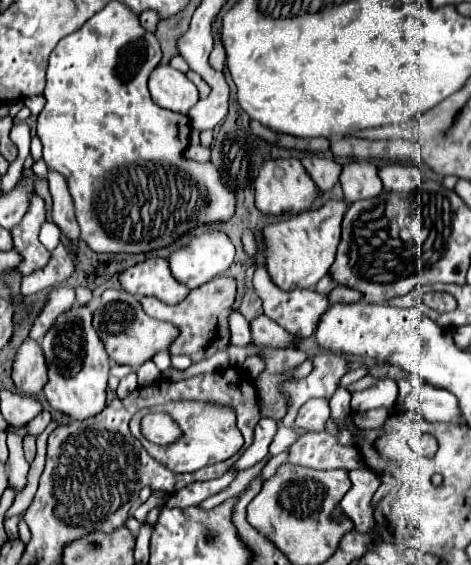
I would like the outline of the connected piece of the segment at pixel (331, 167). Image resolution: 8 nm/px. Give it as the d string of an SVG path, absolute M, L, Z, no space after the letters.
M305 156L301 160L301 164L305 166L307 174L313 178L313 182L319 186L321 192L331 190L341 174L341 164L337 164L335 160L329 158L319 158L319 156Z

